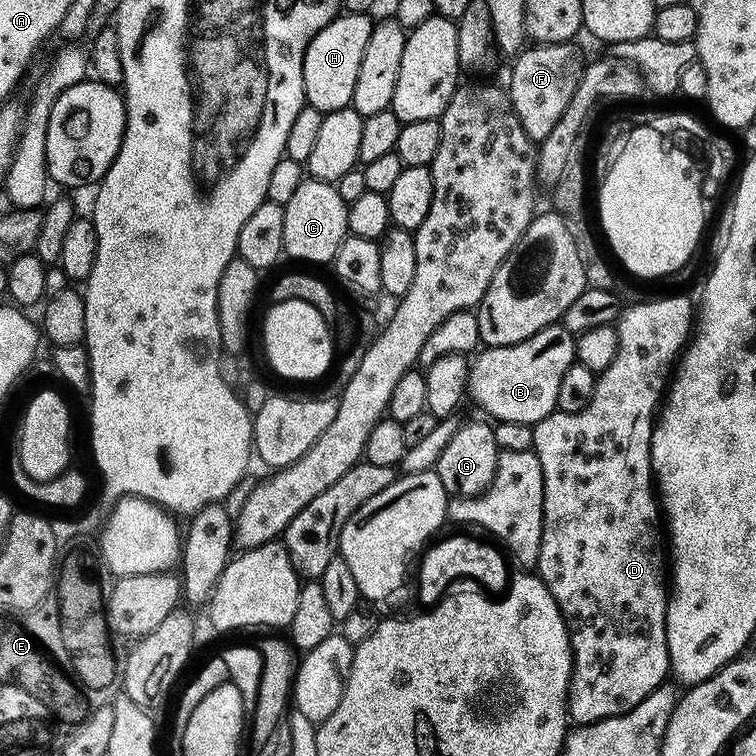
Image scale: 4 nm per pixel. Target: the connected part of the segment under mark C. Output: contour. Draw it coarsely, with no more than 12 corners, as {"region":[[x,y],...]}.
{"region":[[306,178],[285,204],[290,257],[333,261],[348,207],[333,183]]}

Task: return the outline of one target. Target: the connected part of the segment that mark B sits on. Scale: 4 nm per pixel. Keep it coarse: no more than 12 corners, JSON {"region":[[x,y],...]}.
{"region":[[557,322],[471,361],[472,396],[493,421],[557,411],[576,336]]}

